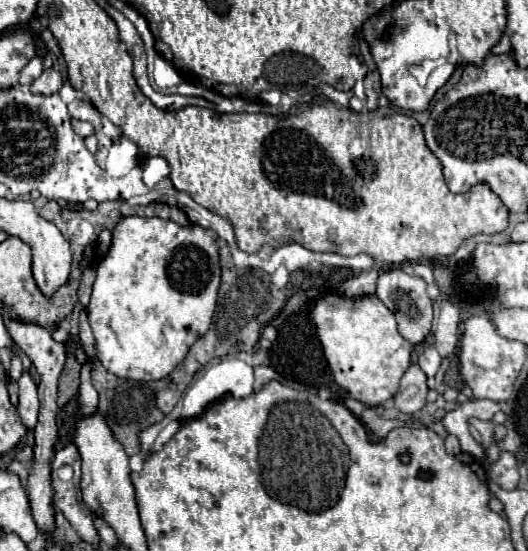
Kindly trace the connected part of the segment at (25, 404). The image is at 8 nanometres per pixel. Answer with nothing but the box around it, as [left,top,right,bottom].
[17,371,39,429]

